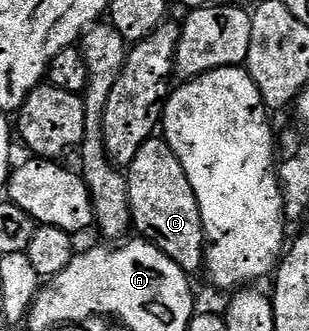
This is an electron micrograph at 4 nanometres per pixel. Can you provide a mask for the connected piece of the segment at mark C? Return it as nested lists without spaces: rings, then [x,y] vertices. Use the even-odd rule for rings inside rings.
[[[151,138],[140,146],[136,158],[128,165],[126,185],[133,231],[172,258],[187,274],[201,273],[206,258],[206,231],[200,218],[200,206],[192,182],[188,182],[188,174],[184,174],[184,166],[180,166],[165,139]]]

